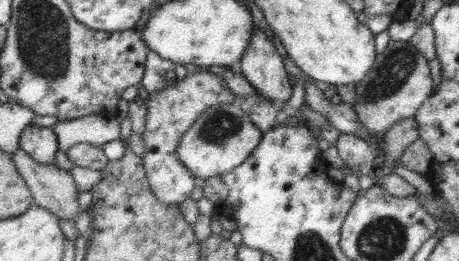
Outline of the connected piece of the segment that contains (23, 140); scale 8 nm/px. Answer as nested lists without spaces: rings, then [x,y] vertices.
[[[30,123],[23,129],[18,143],[20,150],[23,150],[31,159],[41,164],[51,165],[53,161],[56,161],[59,146],[52,127]]]

